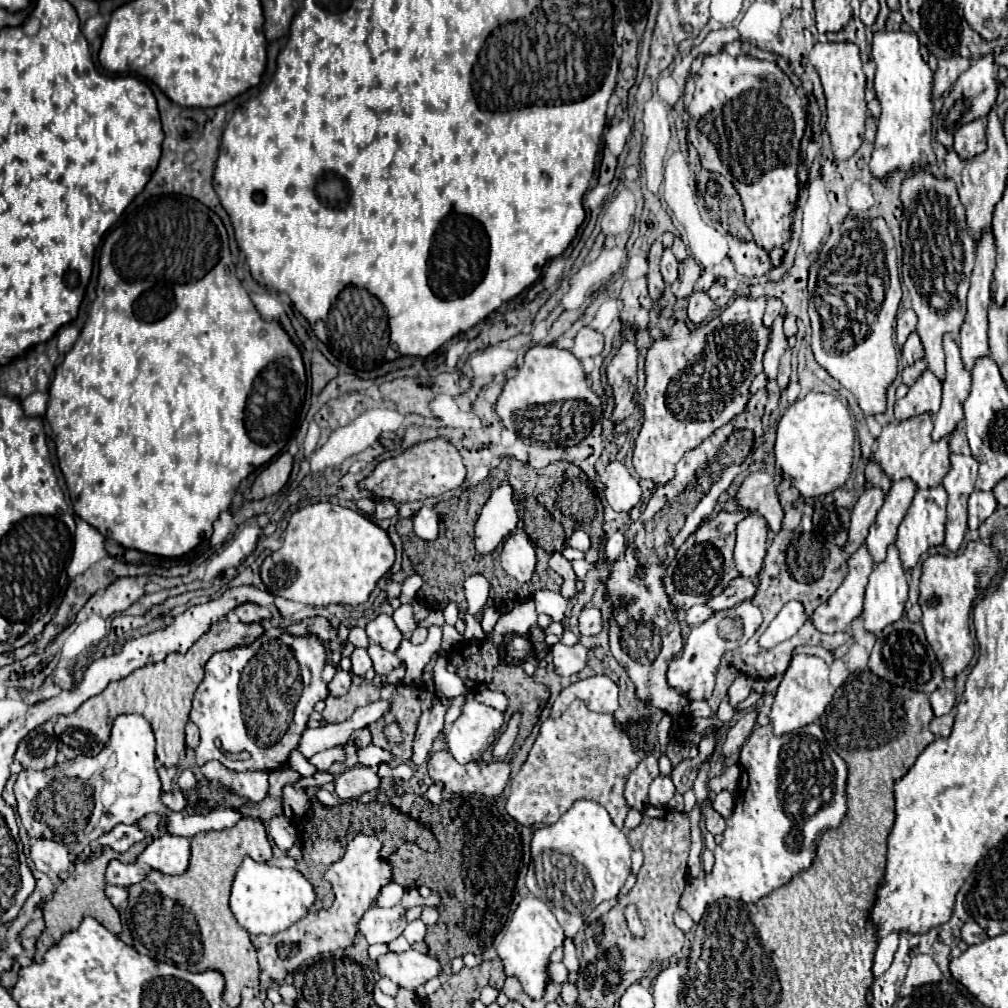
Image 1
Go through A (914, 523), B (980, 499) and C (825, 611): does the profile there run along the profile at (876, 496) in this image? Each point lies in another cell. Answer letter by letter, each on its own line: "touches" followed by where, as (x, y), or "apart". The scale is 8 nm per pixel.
A: apart
B: apart
C: touches (857, 549)

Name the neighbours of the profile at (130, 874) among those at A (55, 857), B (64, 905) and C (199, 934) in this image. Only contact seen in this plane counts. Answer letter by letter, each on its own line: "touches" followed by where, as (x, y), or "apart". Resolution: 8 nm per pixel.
A: apart
B: touches (110, 861)
C: touches (139, 881)

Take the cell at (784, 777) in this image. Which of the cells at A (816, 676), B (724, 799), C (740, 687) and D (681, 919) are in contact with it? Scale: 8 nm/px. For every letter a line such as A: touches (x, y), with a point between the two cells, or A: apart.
A: touches (789, 731)
B: touches (733, 806)
C: apart
D: touches (688, 913)

